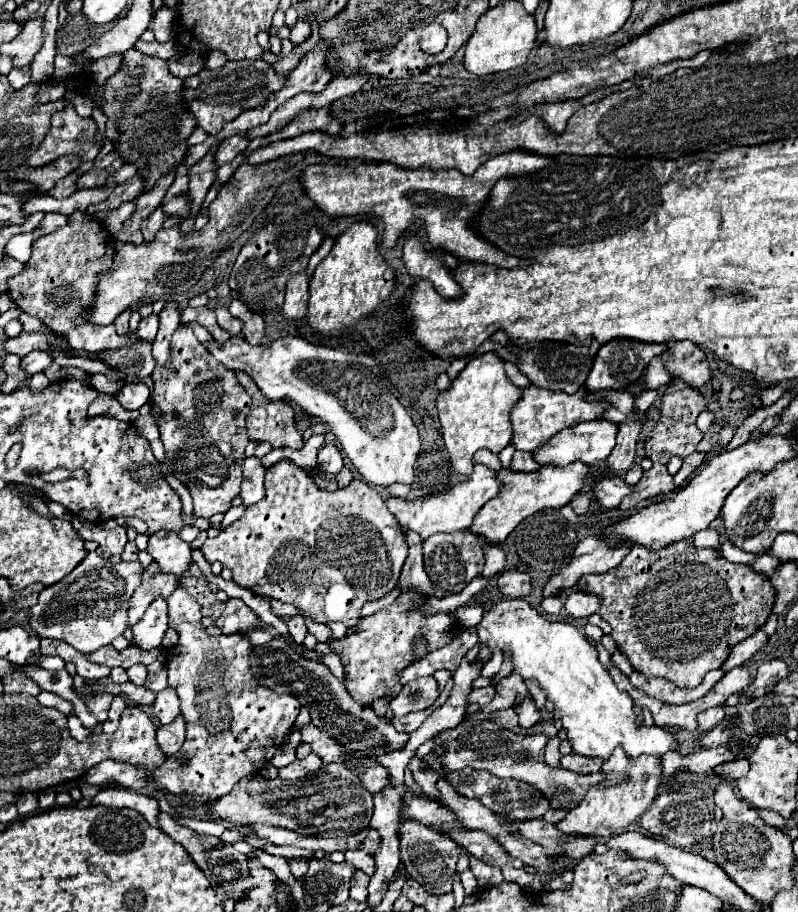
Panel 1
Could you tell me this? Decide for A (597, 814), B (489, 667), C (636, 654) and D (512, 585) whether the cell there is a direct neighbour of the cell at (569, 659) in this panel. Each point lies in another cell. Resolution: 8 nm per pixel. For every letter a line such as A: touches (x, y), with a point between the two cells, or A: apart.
A: touches (630, 757)
B: touches (499, 649)
C: apart
D: touches (515, 598)

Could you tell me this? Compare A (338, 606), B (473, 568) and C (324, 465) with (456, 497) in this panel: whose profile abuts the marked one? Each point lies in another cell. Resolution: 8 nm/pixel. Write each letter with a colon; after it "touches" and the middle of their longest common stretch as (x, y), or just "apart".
A: touches (393, 515)
B: touches (444, 532)
C: apart

